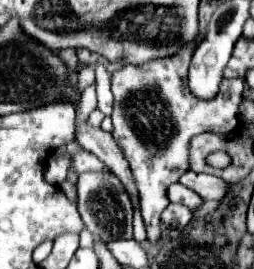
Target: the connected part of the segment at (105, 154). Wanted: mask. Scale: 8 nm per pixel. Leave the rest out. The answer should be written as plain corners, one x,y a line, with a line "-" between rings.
82,123
78,133
76,133
78,143
82,143
82,147
90,153
94,153
124,185
124,189
130,195
130,201
134,205
134,209
140,209
140,197
138,197
138,189
136,189
136,181
132,177
132,171
128,167
128,161
122,153
122,149
116,145
114,137
102,129
94,129
88,127
88,123

